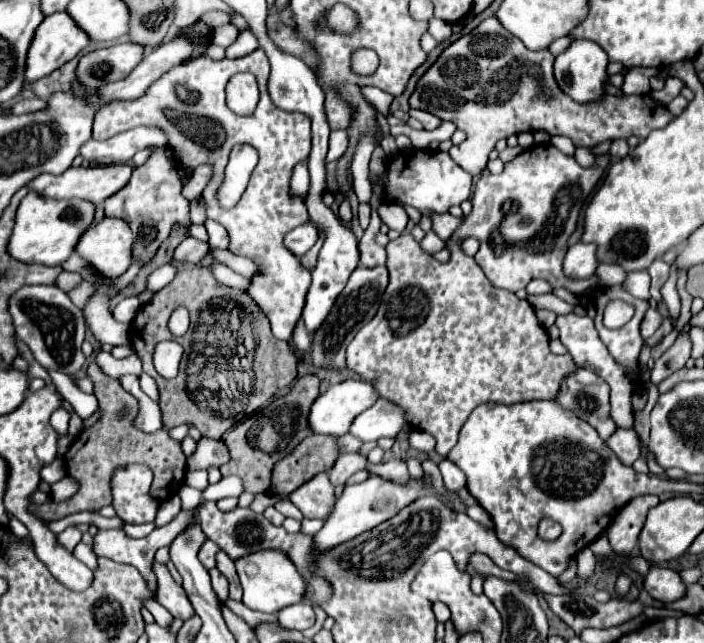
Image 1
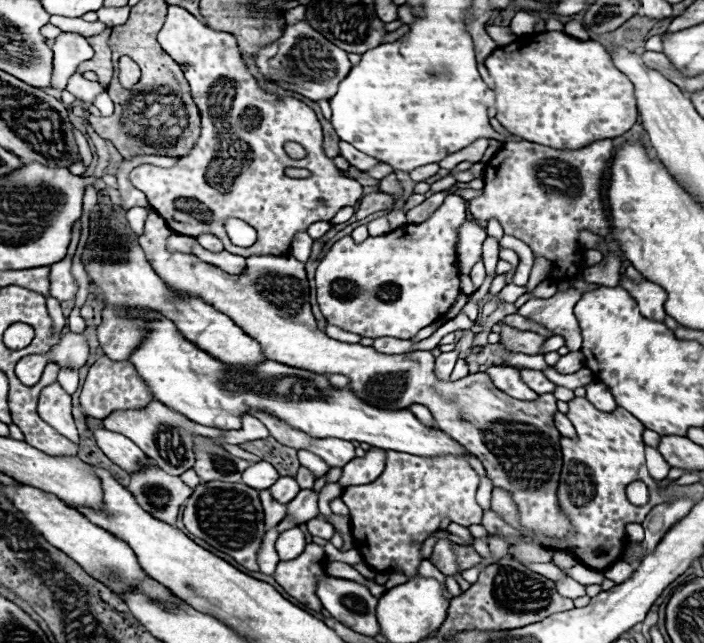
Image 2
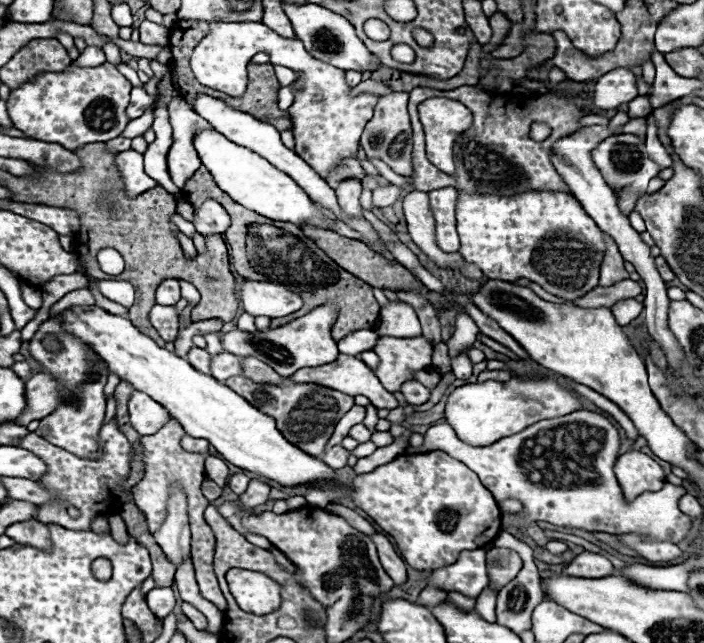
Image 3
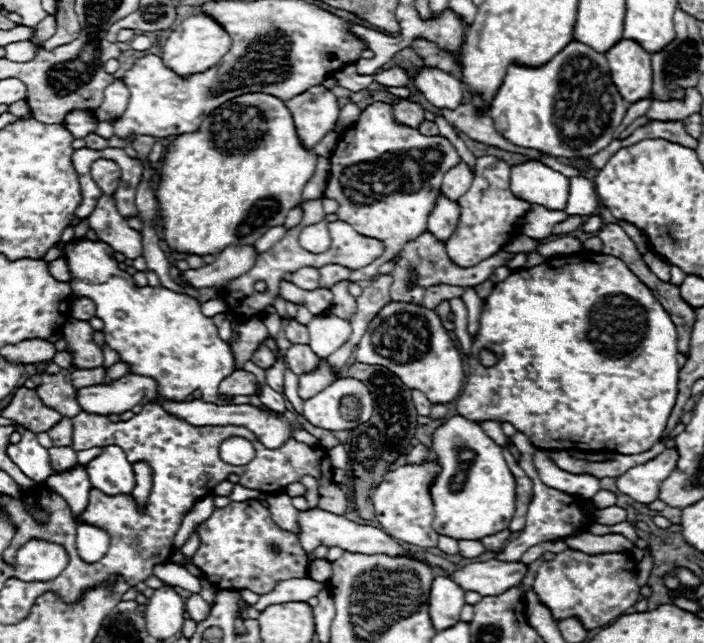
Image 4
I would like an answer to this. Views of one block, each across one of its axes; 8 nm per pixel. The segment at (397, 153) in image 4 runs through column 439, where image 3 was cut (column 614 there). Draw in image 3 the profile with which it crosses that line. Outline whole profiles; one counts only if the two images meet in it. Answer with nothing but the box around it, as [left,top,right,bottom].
[592,134,660,216]

